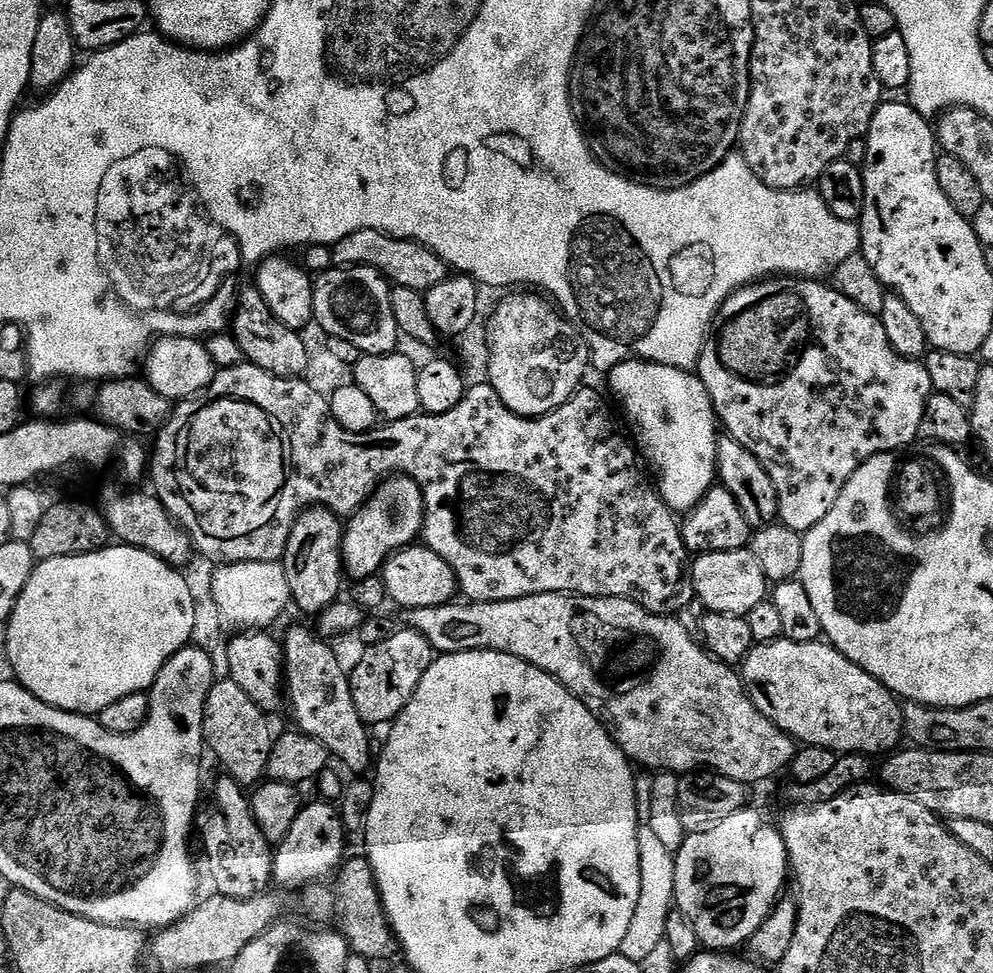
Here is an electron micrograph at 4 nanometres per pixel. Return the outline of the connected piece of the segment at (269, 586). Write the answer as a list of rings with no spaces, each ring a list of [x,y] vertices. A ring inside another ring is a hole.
[[[279,561],[274,563],[246,562],[219,565],[213,574],[212,592],[218,610],[220,610],[222,627],[230,632],[267,629],[270,627],[268,625],[276,621],[286,606],[289,607],[291,603],[285,570]]]

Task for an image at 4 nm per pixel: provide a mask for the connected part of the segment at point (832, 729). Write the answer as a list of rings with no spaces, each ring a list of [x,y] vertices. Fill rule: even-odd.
[[[781,638],[773,644],[757,644],[739,665],[738,675],[757,712],[801,745],[829,748],[837,754],[873,754],[887,753],[902,740],[901,701],[827,642],[794,642]]]

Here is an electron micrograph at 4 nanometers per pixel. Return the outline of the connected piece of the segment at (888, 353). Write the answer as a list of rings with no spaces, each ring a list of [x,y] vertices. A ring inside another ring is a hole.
[[[765,278],[733,292],[712,319],[708,339],[704,341],[704,349],[700,352],[698,375],[710,394],[712,409],[716,411],[717,421],[722,425],[723,431],[725,428],[728,431],[725,433],[731,439],[737,440],[746,450],[750,450],[750,454],[754,454],[754,458],[758,458],[758,462],[766,470],[776,491],[779,523],[801,534],[818,526],[818,522],[822,522],[822,518],[830,514],[846,482],[850,482],[852,475],[866,461],[878,454],[899,453],[912,446],[912,443],[917,443],[922,414],[926,410],[926,402],[933,394],[930,374],[924,363],[920,360],[906,360],[892,349],[879,316],[872,316],[866,310],[854,306],[850,298],[816,278]]]

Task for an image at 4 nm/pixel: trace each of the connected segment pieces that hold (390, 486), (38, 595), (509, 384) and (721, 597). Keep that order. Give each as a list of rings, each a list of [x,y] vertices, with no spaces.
[[[393,474],[373,487],[372,495],[347,521],[344,570],[353,581],[375,576],[395,552],[415,545],[424,531],[424,495],[411,476]]]
[[[117,543],[115,546],[102,548],[100,551],[90,554],[42,560],[33,567],[32,576],[26,582],[11,616],[6,621],[8,664],[12,667],[11,675],[16,683],[22,685],[30,694],[34,694],[34,698],[55,708],[60,708],[63,712],[76,712],[79,716],[92,716],[106,710],[106,706],[110,706],[110,702],[118,702],[118,698],[126,698],[135,692],[147,693],[156,683],[158,674],[164,669],[165,662],[174,654],[178,654],[178,650],[189,647],[193,627],[194,603],[190,598],[189,587],[186,586],[183,571],[177,570],[173,565],[167,564],[165,560],[160,560],[146,550],[134,548],[130,544]]]
[[[516,294],[505,295],[508,297],[486,320],[489,342],[487,383],[514,414],[533,418],[544,416],[581,391],[584,371],[590,368],[590,352],[578,339],[576,329],[543,295],[512,295]]]
[[[750,550],[697,555],[690,564],[690,588],[691,584],[707,611],[742,617],[747,617],[748,612],[754,610],[754,606],[758,606],[770,592],[770,582],[762,574],[762,566],[758,566],[758,558],[754,558]]]

